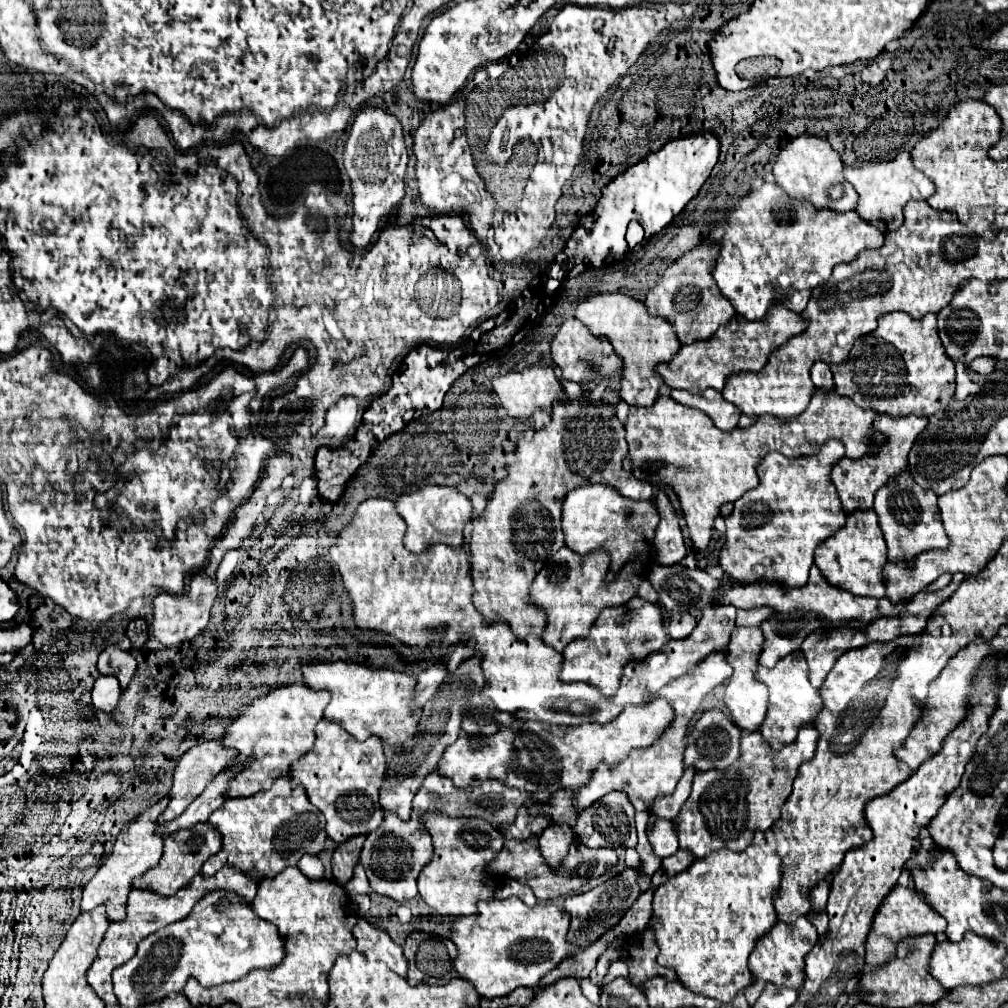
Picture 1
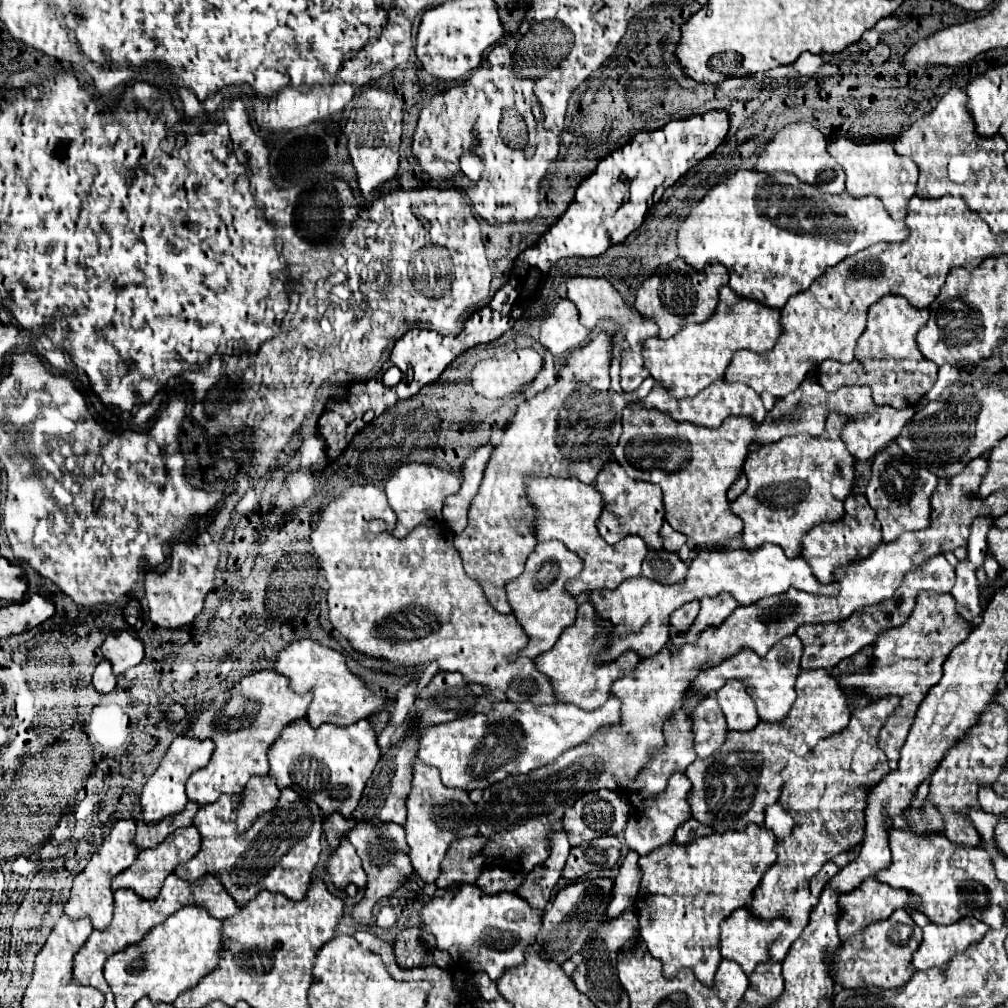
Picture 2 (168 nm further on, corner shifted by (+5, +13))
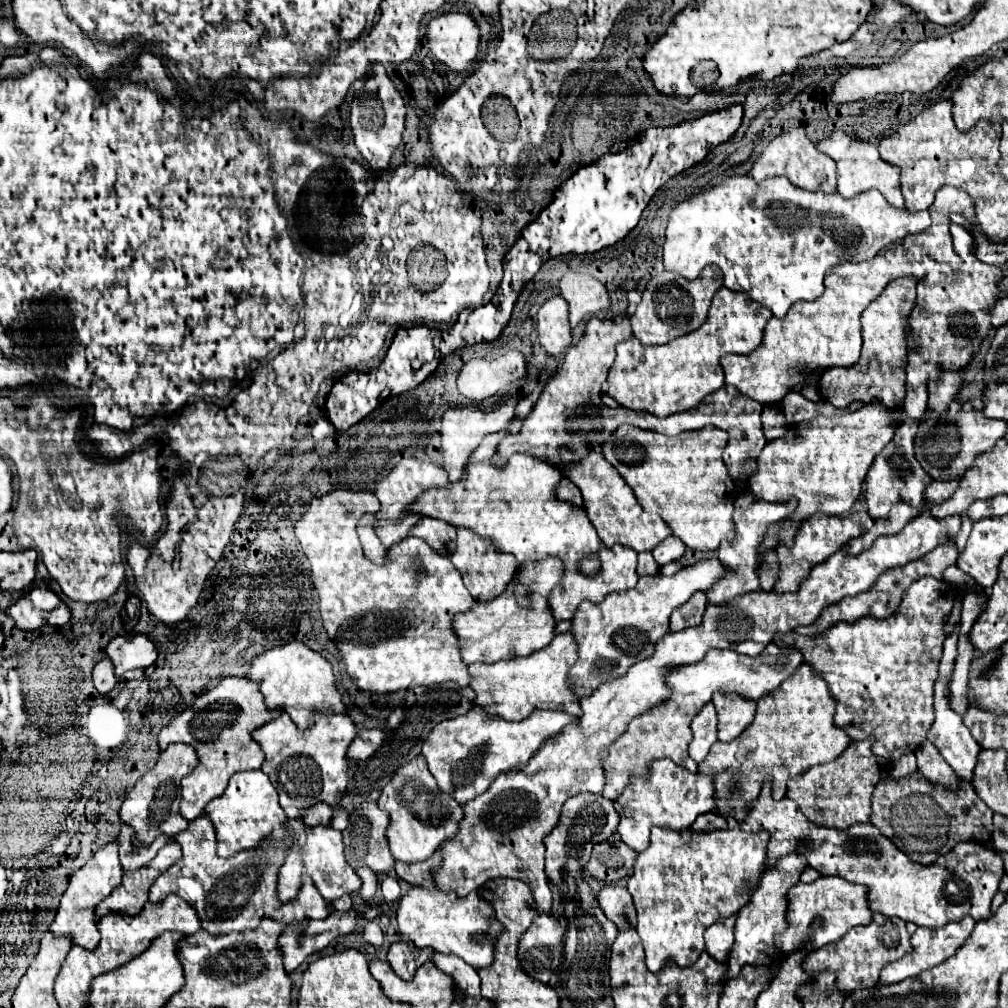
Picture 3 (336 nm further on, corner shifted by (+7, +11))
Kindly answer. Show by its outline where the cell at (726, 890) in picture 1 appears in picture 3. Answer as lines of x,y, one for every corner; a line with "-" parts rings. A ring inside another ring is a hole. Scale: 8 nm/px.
740,825
710,833
666,831
654,827
650,845
632,867
628,891
638,911
636,931
642,939
646,965
652,973
674,961
688,967
704,953
704,931
748,903
766,869
768,833
752,833

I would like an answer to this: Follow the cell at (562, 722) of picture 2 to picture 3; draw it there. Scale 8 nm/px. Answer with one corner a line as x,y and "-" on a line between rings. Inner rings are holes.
474,707
466,715
446,719
438,723
426,741
422,743
422,755
428,761
428,769
438,781
442,791
448,791
460,805
484,793
492,779
504,771
528,765
532,755
552,737
556,737
562,727
576,723
578,717
564,711
532,711
530,717
522,721
506,721
496,715
486,713
482,707

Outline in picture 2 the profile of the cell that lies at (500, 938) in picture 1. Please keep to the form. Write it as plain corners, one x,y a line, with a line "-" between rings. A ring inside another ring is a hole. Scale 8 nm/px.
462,883
458,891
440,891
420,911
424,927
436,937
436,947
452,955
462,969
486,973
492,981
504,973
504,967
516,967
524,961
524,947
542,927
542,913
530,909
514,893
488,895
476,885

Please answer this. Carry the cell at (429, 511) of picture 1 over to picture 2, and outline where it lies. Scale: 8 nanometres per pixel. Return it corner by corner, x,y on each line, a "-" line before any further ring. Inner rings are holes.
406,463
398,467
398,471
388,479
384,491
388,495
388,503
392,511
396,513
396,527
392,529
392,535
402,539
406,537
416,525
432,525
442,519
442,503
448,495
458,493
460,479
452,475
446,469
438,469
434,465
424,463

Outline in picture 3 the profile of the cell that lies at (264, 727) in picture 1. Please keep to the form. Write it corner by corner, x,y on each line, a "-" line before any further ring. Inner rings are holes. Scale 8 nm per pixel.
226,677
216,687
202,693
184,713
174,717
160,731
160,749
170,743
188,743
196,749
200,763
190,773
190,777
182,779
182,803
180,813
192,821
204,813
204,807
220,797
228,787
228,781
238,771
260,769
264,763
264,753
260,745
254,741
252,733
256,727
262,727
272,717
278,717
282,709
268,709
264,703
264,695
260,693
260,683
250,679

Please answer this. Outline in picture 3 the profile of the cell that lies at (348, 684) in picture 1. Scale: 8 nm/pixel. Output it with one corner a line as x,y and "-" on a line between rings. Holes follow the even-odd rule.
292,641
252,659
246,677
262,681
260,691
266,697
268,707
274,709
282,705
300,730
309,727
309,717
314,713
326,713
326,715
346,713
342,695
336,689
336,679
330,661
326,661
322,655
306,647
302,641

